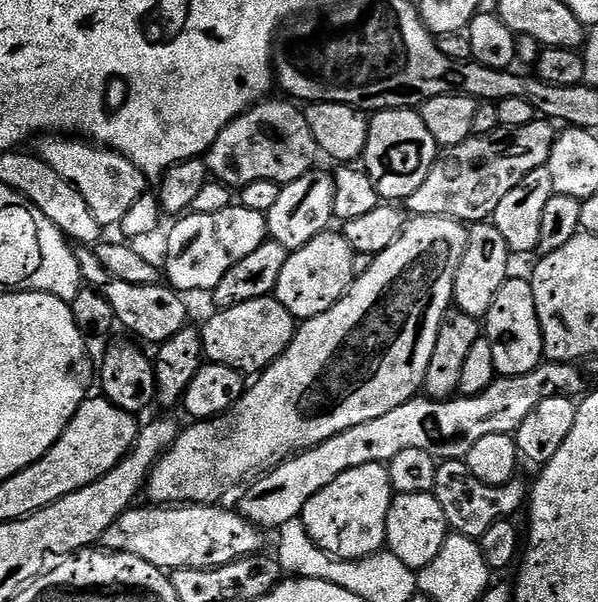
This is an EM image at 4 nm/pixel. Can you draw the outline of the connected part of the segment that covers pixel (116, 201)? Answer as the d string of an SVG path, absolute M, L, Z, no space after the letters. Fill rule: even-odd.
M47 136L40 142L43 143L37 149L38 157L43 158L49 168L57 168L57 176L69 180L69 184L73 184L73 188L85 196L85 204L89 204L89 212L93 212L93 220L97 220L101 228L118 227L125 220L125 212L129 212L129 208L133 208L133 204L148 193L148 175L142 174L137 164L116 150L75 136Z

